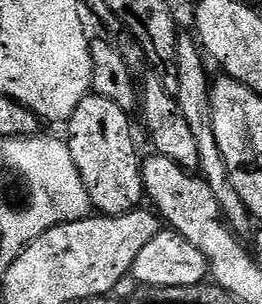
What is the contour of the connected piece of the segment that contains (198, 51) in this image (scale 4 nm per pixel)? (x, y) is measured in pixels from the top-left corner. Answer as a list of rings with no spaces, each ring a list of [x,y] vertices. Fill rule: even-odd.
[[[179,32],[176,43],[176,67],[178,68],[178,106],[188,127],[192,129],[192,139],[196,139],[196,151],[198,152],[197,172],[202,176],[208,187],[212,189],[212,195],[216,197],[216,203],[222,208],[223,214],[242,213],[244,206],[240,195],[230,182],[228,167],[224,167],[224,155],[220,155],[220,147],[216,143],[216,133],[212,131],[212,107],[210,106],[211,77],[206,75],[204,53],[197,40],[189,32]]]

